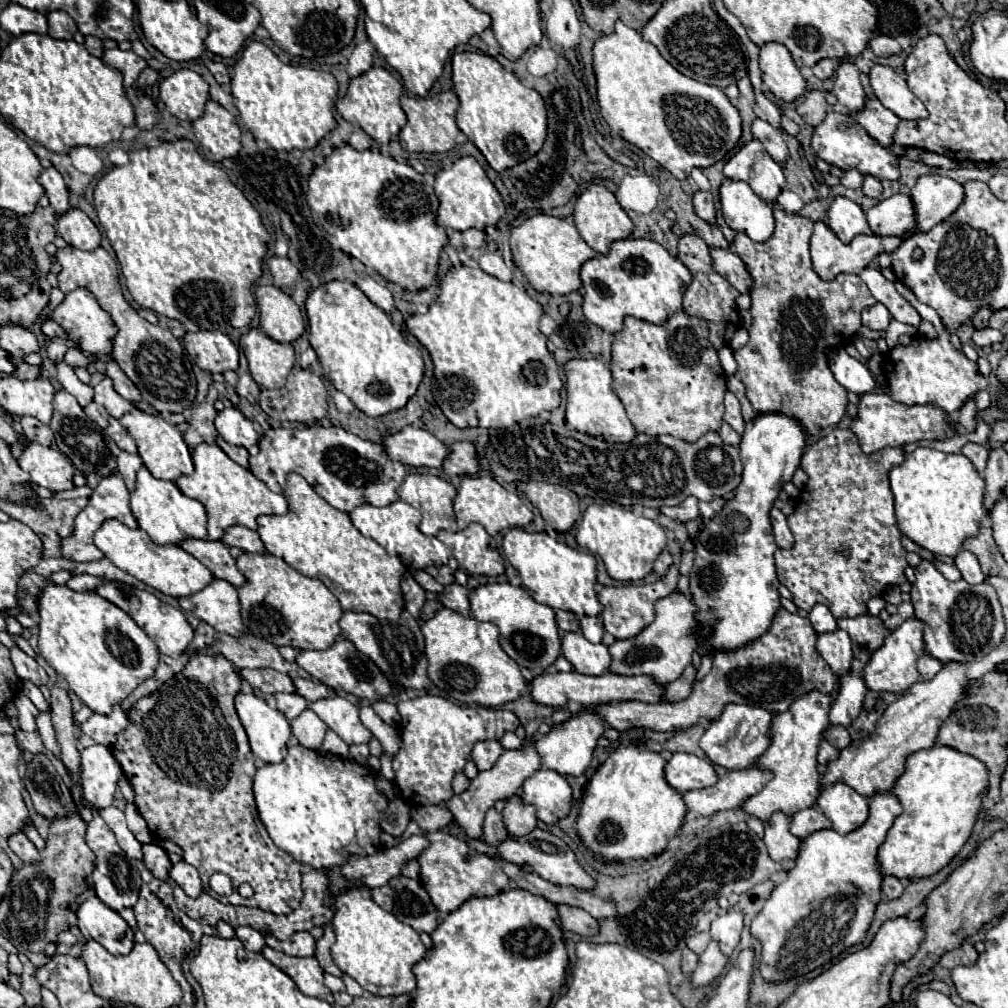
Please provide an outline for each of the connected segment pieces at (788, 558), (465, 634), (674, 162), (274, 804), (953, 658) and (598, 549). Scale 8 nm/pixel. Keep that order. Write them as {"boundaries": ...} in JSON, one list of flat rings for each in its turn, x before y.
{"boundaries":[[[835,428,831,430,825,438,817,440,815,444,811,444,805,454,803,454,803,460,801,460,801,468,805,470,805,474,809,474,809,482,807,486,803,488,801,492,801,502,797,504,797,510,789,516,789,528,793,532,793,546,791,548,777,548,775,552,775,566,777,566,777,576,779,576,779,582,783,586,789,588,789,592,793,594,793,602,797,604,797,608,803,608,803,610,811,610,815,604,827,604,827,608,831,608,831,614,835,618,841,618,841,616,861,616,861,614,867,614,867,602,871,596,879,594,883,596,885,590,889,586,901,586,905,582,905,556,907,552,903,550,901,546,901,532,897,528,897,520,895,520,895,510,893,510,893,494,891,494,891,488,889,488,889,470,897,464,901,464,905,458,905,452,903,452,903,446,895,446,895,448,881,448,879,452,873,452,873,454,863,454,859,444,857,444,857,436,851,432,851,430,841,430,841,428]],[[441,608,421,626,425,636,425,654,429,660,431,682,461,704,501,706,517,700,527,688,525,678,515,660,511,660,499,646,499,630,491,622,459,616,449,608]],[[619,20,613,34,595,40,593,72,597,80,597,100,601,116,611,126,611,130,625,138,629,144,643,150,679,180,685,180,693,168,705,168,723,160,741,138,741,116,737,108,727,100,723,90,701,84,677,72,653,44,645,42,637,30,625,26]],[[297,744,279,764,257,768,253,792,259,818,275,846,323,870,343,866,355,854,371,856,381,850,379,814,387,808,389,798,377,790,375,780,375,772,351,758,327,760]],[[923,560,915,568,915,584,911,588,911,604,915,606,915,620,923,624,925,652,939,662,961,662,979,660,993,652,1005,638,1005,618,997,592,987,582,971,586,965,580,949,582,937,568]],[[605,502,591,504,583,514,581,528,577,530,577,544,580,548,600,557,605,562,607,574,615,580,641,580,653,570,653,560,667,546,663,528,645,516,639,516,623,506]]]}

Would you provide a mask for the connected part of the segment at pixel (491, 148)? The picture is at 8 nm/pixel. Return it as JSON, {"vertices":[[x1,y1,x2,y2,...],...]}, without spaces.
{"vertices":[[483,52,453,54,453,90,459,98,457,128,493,158,497,170,507,170,537,154,547,136,547,110,539,92,525,88,517,76]]}

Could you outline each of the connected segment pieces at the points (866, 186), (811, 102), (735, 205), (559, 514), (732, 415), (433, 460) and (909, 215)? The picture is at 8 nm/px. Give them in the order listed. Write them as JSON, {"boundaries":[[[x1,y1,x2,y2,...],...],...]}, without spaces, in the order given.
{"boundaries":[[[865,176,863,178,863,194,869,196,869,198,879,198,883,192,883,186,881,186,881,180,875,178,875,176]],[[811,90,805,94,805,98,797,106,797,114,811,126,817,126,825,120,827,114,827,102,821,90]],[[725,178,721,188,721,208,725,224,735,230,747,234,755,242,765,242,773,234,773,208,763,202,745,182]],[[527,482,525,496,555,532,567,532,581,514,577,494,565,486,549,482]],[[727,392,725,394,725,416,723,420,737,432,737,434,743,434,745,430,745,422,743,422,743,416,741,416,741,406,739,406,739,400,733,392]],[[405,426,397,434,389,434,383,438,383,452,391,456,391,460,399,460,407,466,429,466,441,468,441,462,447,458,449,450,443,442,439,442,431,432]],[[895,194,887,200,879,200,873,208,867,210,869,228,877,234,901,234,911,230,915,216,913,202,905,194]]]}

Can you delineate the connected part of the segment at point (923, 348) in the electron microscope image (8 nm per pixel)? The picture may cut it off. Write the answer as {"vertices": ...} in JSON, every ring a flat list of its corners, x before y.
{"vertices":[[901,282,895,284,899,288,899,294,915,308,922,319,931,322,937,330,937,338,929,340,925,336,913,338,907,346,897,344,887,352,887,362,885,362,885,376,887,376,887,386,889,386,889,396,895,402,901,404,931,404,937,408,943,408,947,414,957,414,959,408,965,404,967,398,973,398,977,390,983,390,987,386,987,378,983,378,977,370,977,362,971,362,965,358,963,352,955,350,949,342,949,332,943,326,941,318,937,312,921,304,915,294]]}

